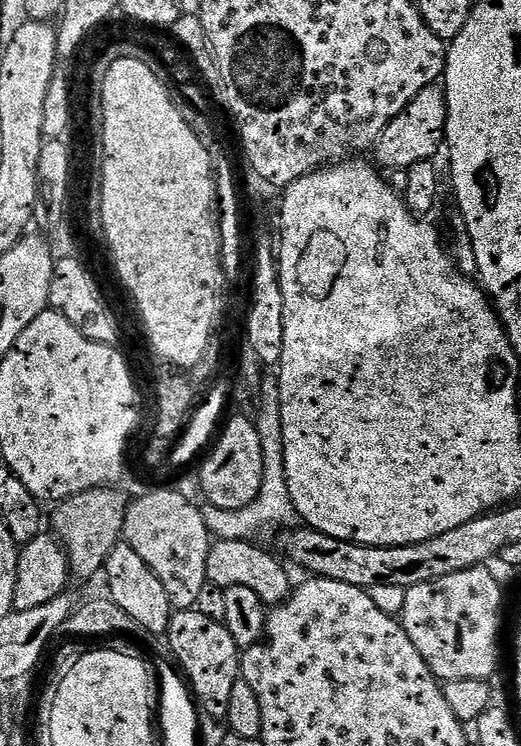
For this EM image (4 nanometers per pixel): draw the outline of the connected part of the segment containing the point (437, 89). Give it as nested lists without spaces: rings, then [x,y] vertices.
[[[439,83],[431,84],[426,90],[414,94],[406,110],[395,116],[390,126],[386,126],[386,130],[382,130],[382,134],[376,139],[375,163],[384,170],[406,170],[418,162],[436,158],[439,152],[441,155],[446,144],[444,131],[447,121],[448,103],[444,97],[443,87]]]

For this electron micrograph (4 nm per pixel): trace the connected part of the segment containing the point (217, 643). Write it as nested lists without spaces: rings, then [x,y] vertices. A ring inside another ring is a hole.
[[[176,610],[173,611],[172,621],[166,633],[167,640],[168,648],[172,651],[171,659],[186,677],[199,711],[205,717],[206,715],[227,717],[234,682],[242,679],[240,674],[242,649],[236,645],[234,638],[230,638],[230,630],[226,630],[223,622],[206,618],[206,614],[201,612]]]

